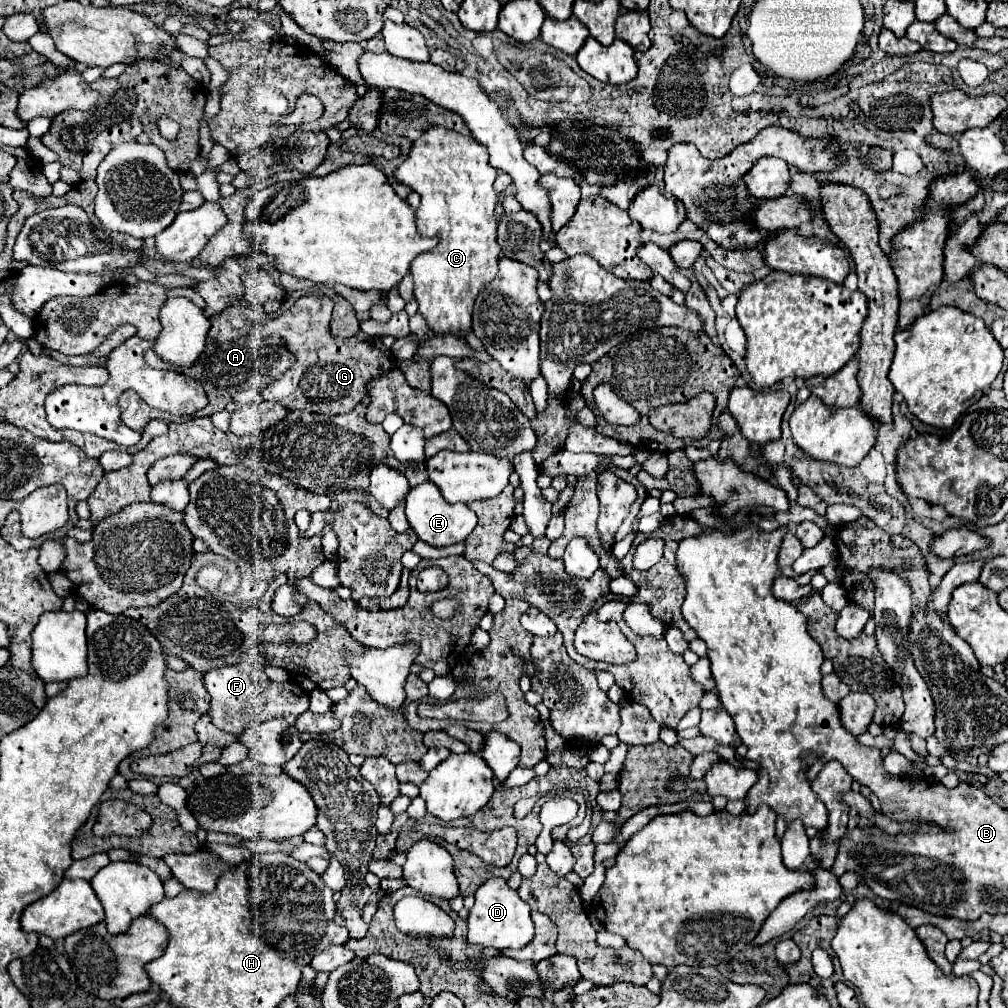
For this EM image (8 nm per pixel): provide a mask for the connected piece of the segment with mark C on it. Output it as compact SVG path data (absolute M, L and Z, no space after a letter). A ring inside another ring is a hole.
M429 128L419 140L413 142L409 158L397 168L395 176L399 182L411 186L419 196L421 204L415 212L417 230L421 236L439 238L439 244L431 252L423 252L411 264L411 276L415 282L415 300L419 302L419 312L427 320L427 326L435 334L457 334L461 330L471 330L471 312L479 290L497 276L497 262L501 256L501 246L497 244L497 218L495 202L497 194L493 190L497 170L489 164L485 148L459 132L449 132L447 128Z

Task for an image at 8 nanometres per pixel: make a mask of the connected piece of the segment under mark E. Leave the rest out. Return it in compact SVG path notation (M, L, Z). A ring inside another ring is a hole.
M433 482L419 484L417 488L411 488L407 494L407 522L417 532L421 540L425 540L431 546L449 546L463 542L475 528L477 516L467 508L467 504L449 504L443 500L439 488Z

